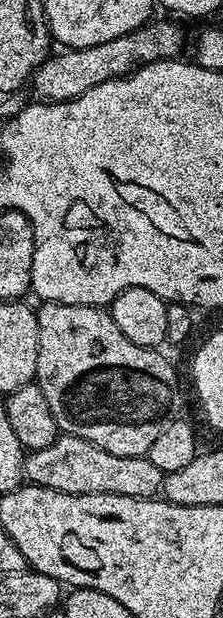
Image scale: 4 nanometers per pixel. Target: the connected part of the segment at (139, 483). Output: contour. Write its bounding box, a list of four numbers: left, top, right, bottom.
[24,434,164,498]

